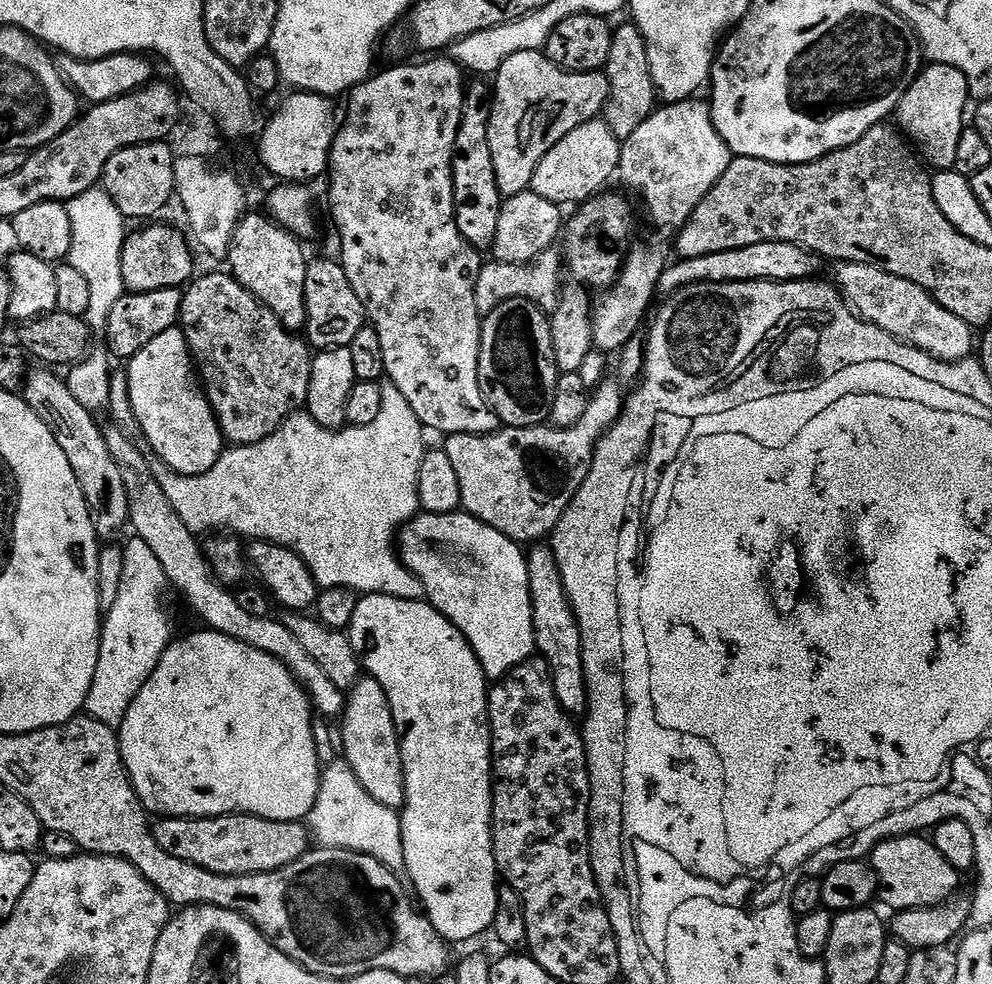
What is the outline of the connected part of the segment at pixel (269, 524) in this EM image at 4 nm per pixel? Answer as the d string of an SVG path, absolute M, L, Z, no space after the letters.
M388 382L382 387L382 411L378 413L378 418L374 418L374 422L370 422L370 426L362 426L361 428L345 426L339 430L331 430L318 426L318 422L314 422L314 418L308 415L307 411L301 410L294 413L277 432L270 434L270 438L266 438L257 444L241 444L239 446L229 447L220 455L218 462L214 462L214 466L210 470L206 470L206 474L202 474L201 476L178 475L177 472L167 468L160 461L159 456L153 453L151 447L141 447L140 453L142 454L142 458L148 460L150 474L154 474L158 486L162 486L162 494L166 494L170 506L178 514L178 518L182 518L182 522L186 522L186 526L191 532L197 534L212 532L208 534L216 534L219 533L216 531L221 528L224 531L221 533L232 533L240 538L248 536L247 539L249 541L268 540L271 544L281 544L284 548L293 548L302 558L302 562L306 562L310 574L316 579L317 585L321 589L346 588L353 594L389 596L390 598L398 598L399 600L416 600L416 593L424 596L424 588L421 586L420 581L400 561L394 545L397 543L400 529L409 520L413 520L421 511L420 499L416 493L416 469L424 461L424 453L426 451L424 435L426 435L426 429L420 423L420 419L414 414L414 410L410 410L410 402L406 402L406 398L402 398L402 393L391 382Z

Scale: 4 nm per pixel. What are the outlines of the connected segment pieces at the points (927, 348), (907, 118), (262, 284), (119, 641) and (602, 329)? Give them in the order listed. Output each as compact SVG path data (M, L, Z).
M841 263L836 272L835 287L843 301L868 324L881 328L887 336L893 336L902 344L930 354L935 360L955 362L967 360L973 355L974 330L960 318L954 318L926 290L912 282L906 282L894 274L886 274L881 268L869 264Z
M929 63L927 67L917 76L915 82L906 90L900 105L896 107L894 116L898 121L898 127L905 137L910 141L911 147L918 153L919 159L932 170L954 169L954 157L958 151L958 138L962 138L966 121L964 111L968 108L970 93L968 83L962 74L962 70L954 70L952 66L945 64Z
M245 214L237 229L234 230L230 241L229 254L226 259L226 268L230 275L241 284L259 304L275 316L276 321L289 332L296 334L306 325L306 270L309 257L304 256L304 248L299 239L291 232L281 228L275 220L264 216Z
M129 540L129 544L123 545L122 586L114 606L110 606L102 620L98 670L94 670L94 682L84 703L87 715L114 729L119 729L126 710L130 710L130 702L138 698L138 690L146 686L146 678L154 674L174 636L172 624L163 612L164 591L169 591L170 585L162 565L146 542Z
M633 247L627 253L624 267L615 284L595 301L592 309L592 343L605 354L619 353L620 349L634 339L636 332L645 323L644 314L657 295L656 287L666 267L666 259L656 248Z

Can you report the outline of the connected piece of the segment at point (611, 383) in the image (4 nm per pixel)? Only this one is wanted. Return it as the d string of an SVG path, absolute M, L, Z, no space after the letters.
M612 378L605 379L591 393L586 414L569 428L510 428L489 431L487 436L454 434L442 444L446 458L454 466L460 487L463 511L486 526L506 534L514 543L532 546L551 537L562 514L574 502L592 465L596 443L620 419L624 388Z

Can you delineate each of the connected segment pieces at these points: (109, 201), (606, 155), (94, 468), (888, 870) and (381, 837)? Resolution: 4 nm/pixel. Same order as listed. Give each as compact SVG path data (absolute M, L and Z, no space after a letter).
M97 186L78 194L66 204L70 214L72 245L67 263L79 270L90 286L90 308L86 310L84 321L93 333L100 334L110 322L110 310L126 293L122 282L122 246L126 235L126 217L114 206L114 198L106 194L103 186Z
M597 118L578 126L578 130L570 130L542 162L538 162L538 170L534 170L531 192L538 198L546 198L546 202L554 202L561 206L579 206L593 196L601 195L609 187L608 184L617 175L620 166L621 140L610 130L603 118Z
M29 371L28 379L25 380L22 389L22 398L28 403L30 410L34 410L34 414L38 414L38 418L42 418L42 422L46 422L46 426L50 430L50 434L54 434L58 446L62 446L62 454L66 454L66 462L70 462L70 470L74 474L74 478L78 478L78 486L82 490L82 498L92 515L92 524L96 527L97 537L104 542L115 541L112 539L123 528L129 527L128 495L126 494L126 484L122 482L122 474L119 473L118 466L114 466L114 460L110 458L110 450L106 447L104 431L101 425L96 425L97 417L88 412L86 406L82 406L82 402L78 402L78 398L74 398L74 394L70 394L67 383L61 377L59 380L55 376L55 374L57 375L55 371L40 371L44 372Z
M909 834L907 836L895 836L892 840L883 840L877 846L877 848L872 851L870 857L870 867L876 874L876 887L878 889L878 900L879 903L884 903L886 907L892 908L893 913L905 912L906 910L918 910L919 908L933 908L939 904L944 904L947 900L952 899L952 897L957 893L959 888L956 888L962 880L961 873L954 870L954 866L950 866L950 862L946 862L946 858L942 858L942 854L938 854L938 850L932 844L931 839L925 838L920 834Z
M343 758L323 765L318 798L306 818L306 828L319 847L366 854L386 866L386 870L397 874L404 872L400 812L390 806L382 806L382 802L374 802L374 798L362 790L362 782L358 782L354 770L350 770Z

